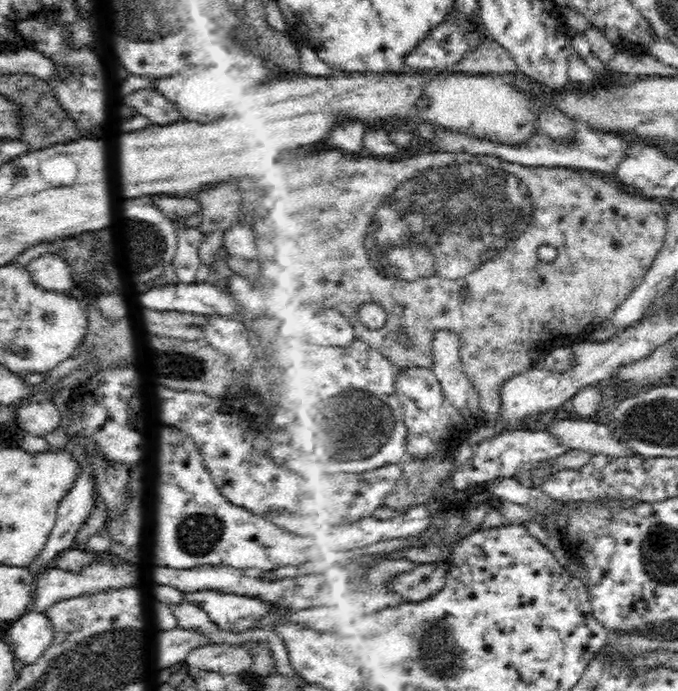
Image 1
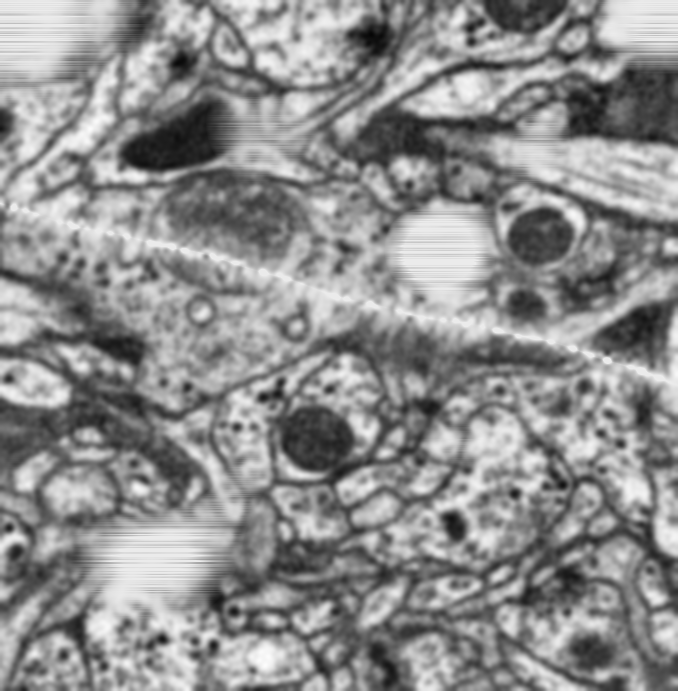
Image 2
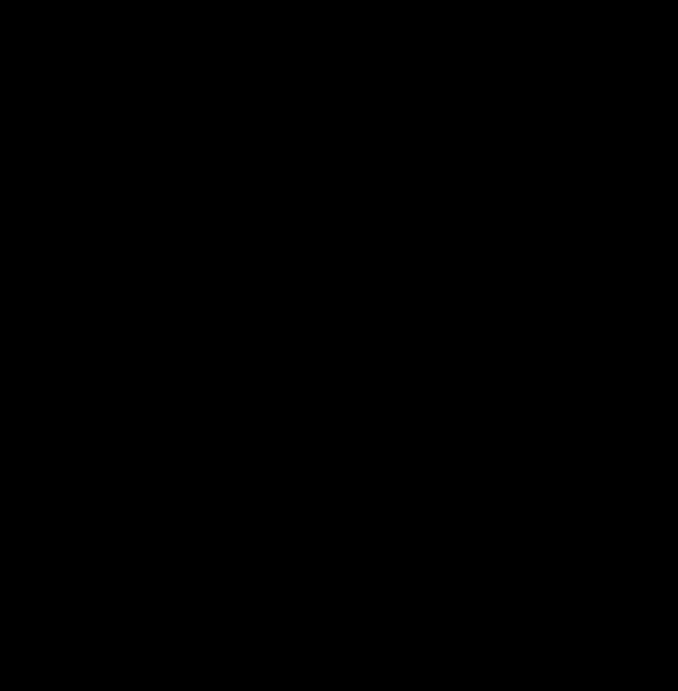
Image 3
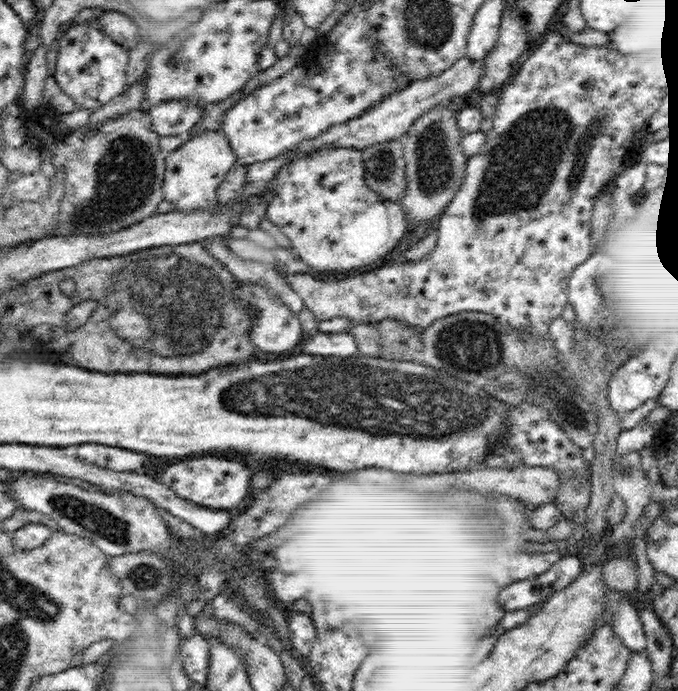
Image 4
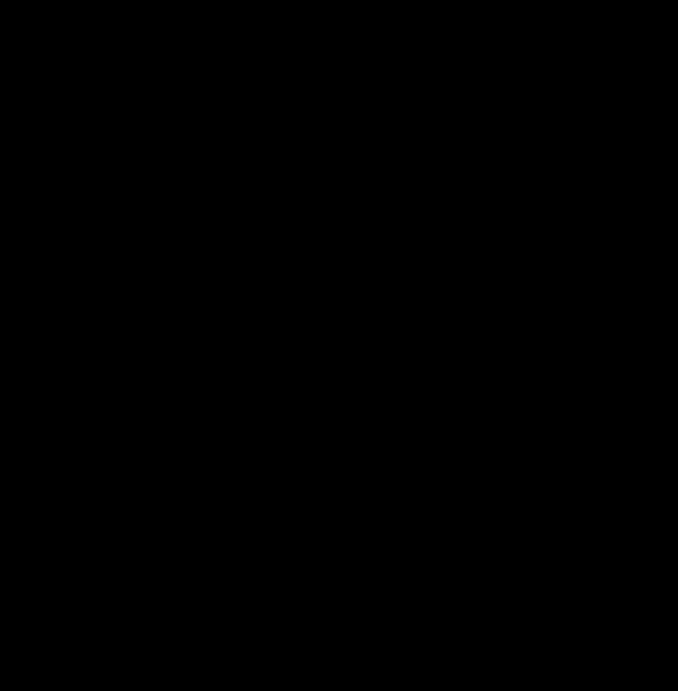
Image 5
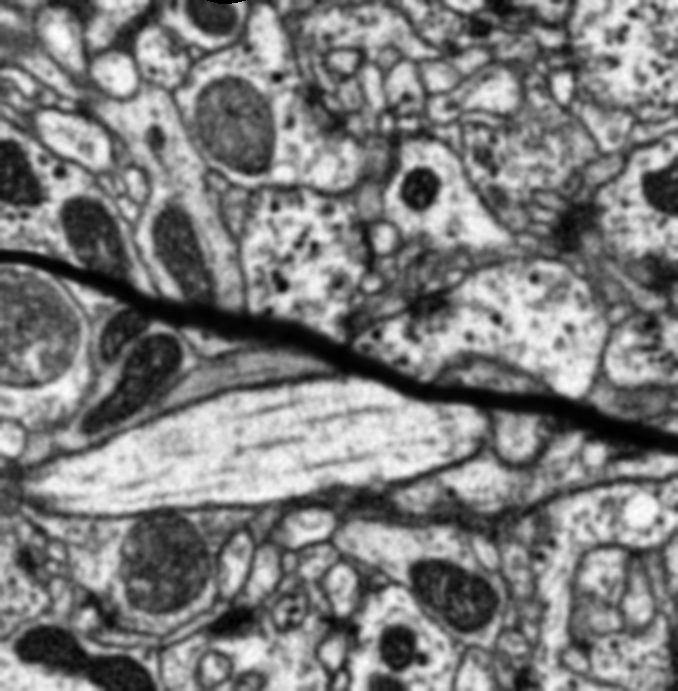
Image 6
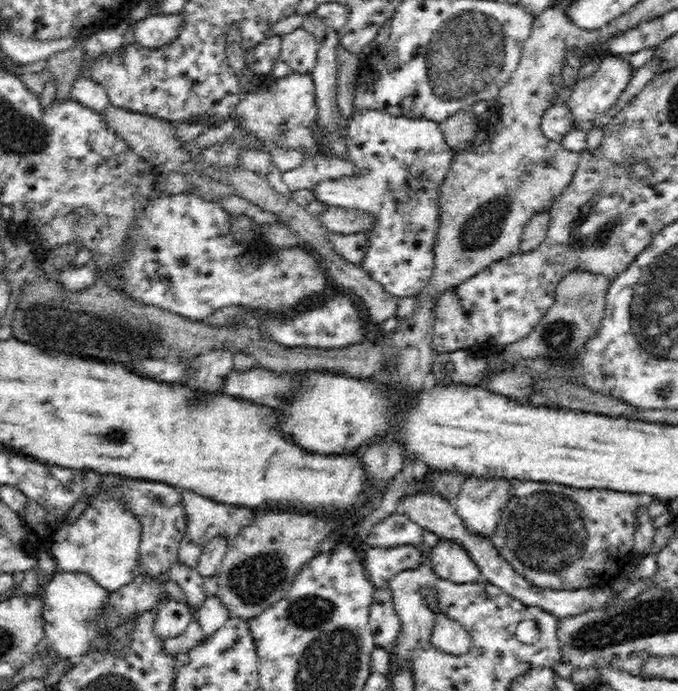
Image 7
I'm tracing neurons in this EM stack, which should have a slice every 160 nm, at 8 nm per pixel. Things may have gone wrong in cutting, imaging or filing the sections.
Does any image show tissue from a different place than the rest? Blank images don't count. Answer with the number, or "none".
none

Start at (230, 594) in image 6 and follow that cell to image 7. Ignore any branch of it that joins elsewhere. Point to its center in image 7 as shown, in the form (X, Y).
(478, 504)

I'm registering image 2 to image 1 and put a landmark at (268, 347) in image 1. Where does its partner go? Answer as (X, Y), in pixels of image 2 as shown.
(398, 339)

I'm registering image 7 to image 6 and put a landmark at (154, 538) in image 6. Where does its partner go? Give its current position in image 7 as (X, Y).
(554, 507)

